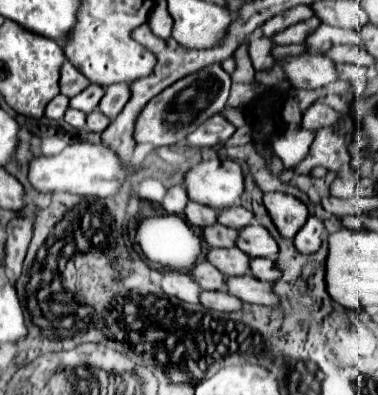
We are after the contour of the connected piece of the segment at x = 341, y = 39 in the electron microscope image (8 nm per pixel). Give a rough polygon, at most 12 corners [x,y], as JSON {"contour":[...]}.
{"contour":[[328,24],[312,36],[308,44],[312,54],[322,56],[334,44],[362,46],[354,30]]}

